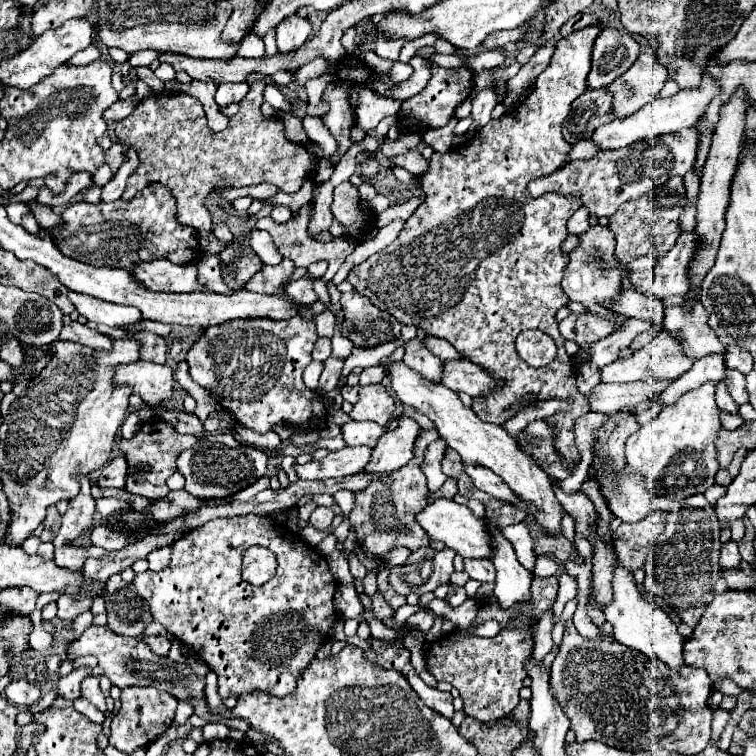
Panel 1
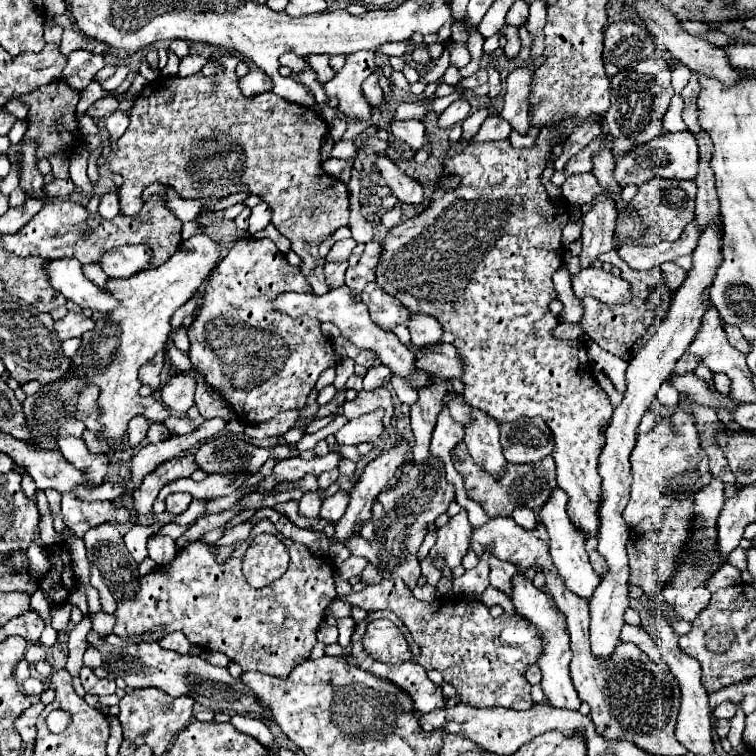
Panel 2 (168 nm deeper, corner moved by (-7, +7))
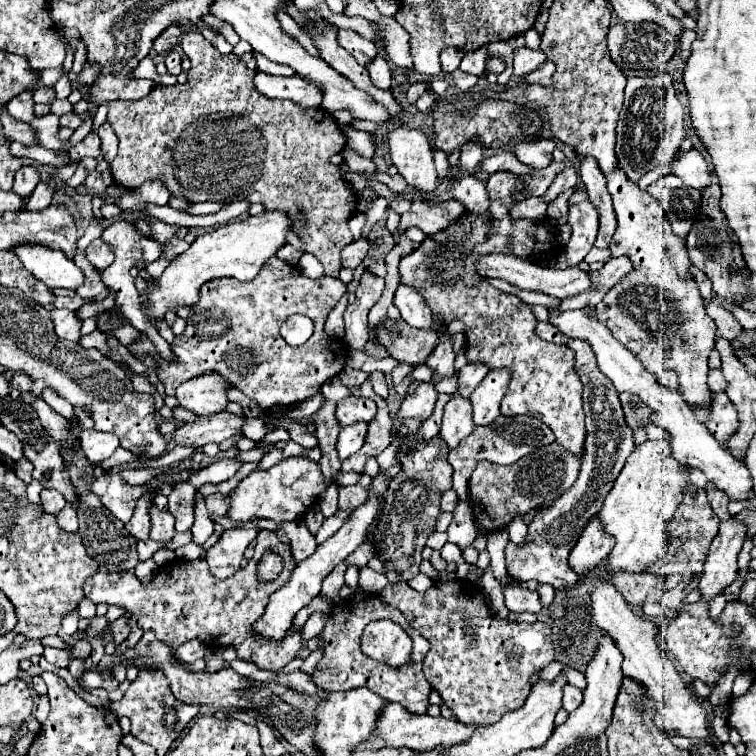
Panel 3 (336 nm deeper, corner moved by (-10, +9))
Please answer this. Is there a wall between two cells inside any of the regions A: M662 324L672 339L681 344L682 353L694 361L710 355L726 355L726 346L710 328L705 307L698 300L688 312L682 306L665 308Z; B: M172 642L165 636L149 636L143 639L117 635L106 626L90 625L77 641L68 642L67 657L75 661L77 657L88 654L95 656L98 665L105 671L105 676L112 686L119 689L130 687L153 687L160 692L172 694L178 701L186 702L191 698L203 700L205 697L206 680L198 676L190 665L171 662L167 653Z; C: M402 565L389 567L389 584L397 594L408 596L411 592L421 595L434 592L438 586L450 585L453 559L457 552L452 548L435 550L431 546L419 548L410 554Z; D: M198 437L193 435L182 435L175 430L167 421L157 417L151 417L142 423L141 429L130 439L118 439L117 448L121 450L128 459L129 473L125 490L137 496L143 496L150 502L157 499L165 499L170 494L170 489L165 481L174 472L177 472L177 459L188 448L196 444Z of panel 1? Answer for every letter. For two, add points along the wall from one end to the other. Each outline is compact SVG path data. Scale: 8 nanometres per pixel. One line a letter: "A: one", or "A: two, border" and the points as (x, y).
A: one
B: two, border (143, 639), (155, 653), (166, 656)
C: one
D: one

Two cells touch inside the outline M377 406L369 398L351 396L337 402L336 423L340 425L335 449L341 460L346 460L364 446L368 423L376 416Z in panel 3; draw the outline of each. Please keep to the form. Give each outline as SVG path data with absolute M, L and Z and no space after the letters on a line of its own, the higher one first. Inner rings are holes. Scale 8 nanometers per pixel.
M351 396L337 402L335 419L340 427L360 421L370 423L376 416L376 411L377 406L372 399Z
M363 421L340 427L335 449L341 460L346 460L364 446L368 433L368 423Z

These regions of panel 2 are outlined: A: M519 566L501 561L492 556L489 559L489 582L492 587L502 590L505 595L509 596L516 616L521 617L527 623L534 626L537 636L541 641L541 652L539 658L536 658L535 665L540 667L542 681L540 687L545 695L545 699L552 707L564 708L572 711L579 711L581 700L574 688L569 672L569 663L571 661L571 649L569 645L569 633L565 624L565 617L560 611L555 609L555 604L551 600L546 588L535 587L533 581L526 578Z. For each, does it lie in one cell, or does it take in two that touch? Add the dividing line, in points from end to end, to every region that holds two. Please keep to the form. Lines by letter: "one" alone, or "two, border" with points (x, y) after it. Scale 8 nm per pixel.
A: two, border (516, 566), (516, 570), (510, 578), (509, 596)

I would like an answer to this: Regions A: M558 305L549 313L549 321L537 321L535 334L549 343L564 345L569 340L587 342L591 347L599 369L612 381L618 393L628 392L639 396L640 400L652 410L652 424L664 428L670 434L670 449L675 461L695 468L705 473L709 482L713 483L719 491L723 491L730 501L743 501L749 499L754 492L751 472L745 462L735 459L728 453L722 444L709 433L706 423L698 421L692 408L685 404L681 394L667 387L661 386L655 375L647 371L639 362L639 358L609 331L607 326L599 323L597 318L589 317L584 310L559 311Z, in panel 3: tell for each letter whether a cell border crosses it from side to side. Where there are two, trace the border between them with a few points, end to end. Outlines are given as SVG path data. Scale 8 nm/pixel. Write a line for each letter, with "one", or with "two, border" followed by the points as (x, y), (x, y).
A: two, border (548, 322), (559, 331), (569, 339)

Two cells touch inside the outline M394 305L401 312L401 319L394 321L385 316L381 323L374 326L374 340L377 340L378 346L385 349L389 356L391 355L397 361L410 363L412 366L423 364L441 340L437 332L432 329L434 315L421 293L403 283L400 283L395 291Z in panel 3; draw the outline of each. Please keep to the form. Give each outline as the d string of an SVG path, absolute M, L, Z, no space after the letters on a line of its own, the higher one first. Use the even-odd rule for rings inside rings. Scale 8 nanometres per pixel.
M400 283L394 294L394 305L401 312L400 317L411 327L432 328L434 315L417 289Z
M385 316L374 326L374 340L397 361L417 366L426 362L441 337L432 328L413 328L402 318L394 321Z

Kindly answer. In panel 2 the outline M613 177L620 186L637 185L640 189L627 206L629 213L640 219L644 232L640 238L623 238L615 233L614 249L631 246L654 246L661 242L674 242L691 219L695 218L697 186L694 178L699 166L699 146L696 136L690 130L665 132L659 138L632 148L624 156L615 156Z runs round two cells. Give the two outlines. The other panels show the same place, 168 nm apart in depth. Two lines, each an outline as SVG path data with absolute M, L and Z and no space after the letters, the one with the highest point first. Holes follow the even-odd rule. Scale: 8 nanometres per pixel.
M690 130L665 132L659 138L632 148L624 156L615 156L614 161L613 177L620 188L627 185L640 186L655 178L694 180L699 166L699 146L696 136Z
M666 178L651 179L639 186L638 192L627 206L629 213L640 219L644 232L640 238L623 238L615 233L613 236L614 249L631 246L654 246L661 242L674 242L680 238L682 231L691 219L695 218L695 199L697 186L694 180L671 180Z

